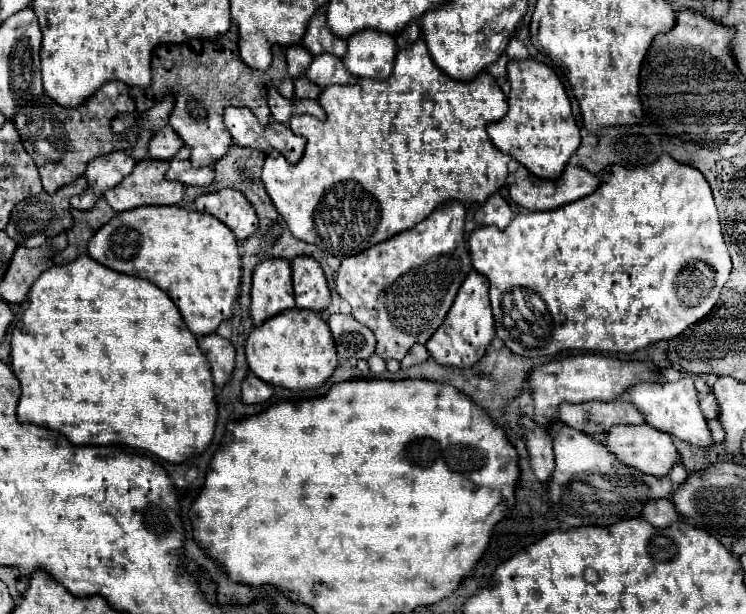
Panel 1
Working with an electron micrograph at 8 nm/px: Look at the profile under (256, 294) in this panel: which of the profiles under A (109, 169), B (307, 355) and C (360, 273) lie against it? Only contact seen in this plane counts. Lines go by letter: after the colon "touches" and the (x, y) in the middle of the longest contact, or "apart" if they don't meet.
A: apart
B: touches (274, 315)
C: apart

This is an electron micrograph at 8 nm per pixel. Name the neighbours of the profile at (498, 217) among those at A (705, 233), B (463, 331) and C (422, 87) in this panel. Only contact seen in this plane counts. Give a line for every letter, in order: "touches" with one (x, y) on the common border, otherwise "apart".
A: touches (496, 227)
B: apart
C: touches (487, 198)

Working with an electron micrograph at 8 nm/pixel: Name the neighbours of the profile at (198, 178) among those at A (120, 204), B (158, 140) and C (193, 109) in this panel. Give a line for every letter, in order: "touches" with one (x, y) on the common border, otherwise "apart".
A: touches (170, 179)
B: touches (176, 153)
C: touches (191, 162)

